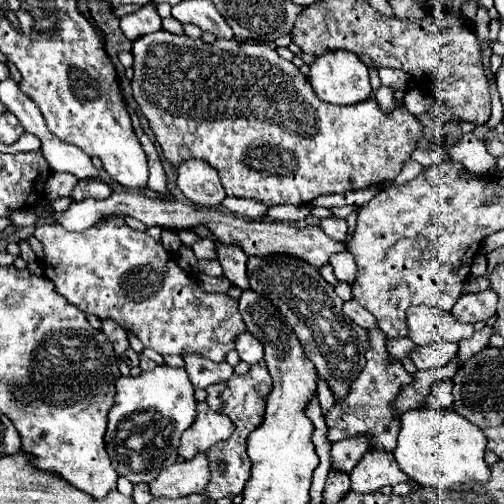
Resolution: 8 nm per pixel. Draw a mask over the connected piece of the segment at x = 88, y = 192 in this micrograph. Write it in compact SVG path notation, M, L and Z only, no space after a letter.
M88 178L88 180L80 180L76 184L70 198L78 202L78 200L86 200L86 198L108 198L110 194L112 194L112 190L104 182L96 180L96 178Z

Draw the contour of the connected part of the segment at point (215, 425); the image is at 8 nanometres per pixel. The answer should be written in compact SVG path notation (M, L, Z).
M206 402L198 404L198 418L196 422L182 434L182 444L178 448L182 458L192 458L196 452L212 448L220 440L232 436L234 424L228 416L220 412L212 412Z

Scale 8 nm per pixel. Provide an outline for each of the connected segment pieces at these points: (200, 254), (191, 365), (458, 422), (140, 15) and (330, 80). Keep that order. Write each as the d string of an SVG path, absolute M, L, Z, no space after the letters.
M203 238L201 241L196 242L192 246L196 258L216 258L216 252L214 252L214 242L209 238Z
M188 354L182 358L186 362L184 368L186 368L194 388L208 388L210 384L224 382L224 380L234 376L234 368L228 362L218 364L218 362L212 362L208 358L196 356L196 354Z
M430 406L418 410L406 410L400 416L400 434L394 450L394 458L400 470L422 486L434 486L438 490L452 490L456 486L484 484L490 478L490 468L484 462L486 436L454 410L434 410Z
M148 2L140 10L136 10L134 14L120 18L120 28L128 40L136 40L142 34L150 34L150 32L160 30L162 26L160 26L160 16L156 12L156 4Z
M336 50L336 52L328 52L328 54L318 56L316 62L310 66L308 82L312 84L312 88L320 100L324 100L328 104L338 104L338 106L364 102L372 94L366 64L356 54L346 52L346 50Z

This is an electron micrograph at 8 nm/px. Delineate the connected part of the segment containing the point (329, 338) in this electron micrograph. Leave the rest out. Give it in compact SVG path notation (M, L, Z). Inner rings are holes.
M250 256L248 280L252 290L264 294L286 316L286 322L294 328L320 378L330 386L334 398L342 400L348 394L350 384L364 370L368 340L366 330L342 312L344 302L336 296L334 286L320 276L318 268L304 264L304 260L296 260L296 256Z

